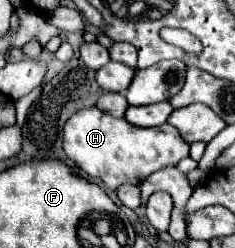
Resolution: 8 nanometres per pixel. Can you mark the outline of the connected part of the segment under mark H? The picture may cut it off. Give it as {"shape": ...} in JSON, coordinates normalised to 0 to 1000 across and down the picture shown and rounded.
{"shape":[[[383,431],[366,448],[323,448],[298,472],[298,496],[272,512],[272,617],[349,681],[383,706],[383,722],[443,738],[468,762],[502,762],[528,738],[596,746],[638,698],[681,690],[698,673],[740,673],[766,641],[800,633],[800,593],[791,569],[766,552],[766,528],[715,496],[681,512],[638,512],[638,520],[587,520],[553,504],[536,480],[494,480],[468,472],[460,456],[426,448],[417,431]]]}

